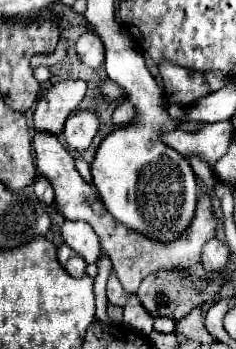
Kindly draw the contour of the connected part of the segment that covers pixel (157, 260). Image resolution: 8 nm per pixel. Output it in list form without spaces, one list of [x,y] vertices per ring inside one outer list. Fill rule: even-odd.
[[[35,131],[33,149],[35,149],[35,165],[37,165],[39,173],[45,175],[55,189],[55,201],[57,201],[59,213],[63,213],[63,217],[71,219],[71,221],[77,221],[77,219],[87,221],[95,229],[95,233],[101,241],[101,247],[109,255],[113,269],[127,293],[135,293],[139,289],[141,279],[145,279],[149,273],[157,273],[157,269],[171,269],[171,267],[189,269],[189,267],[201,263],[201,249],[209,239],[215,237],[215,225],[217,225],[215,215],[211,211],[211,201],[207,197],[199,199],[197,211],[195,211],[195,217],[193,217],[189,229],[177,241],[161,245],[161,243],[151,241],[145,235],[121,225],[105,209],[105,205],[101,201],[97,201],[97,189],[93,185],[85,183],[85,179],[75,169],[71,153],[61,145],[61,141],[57,137]]]

